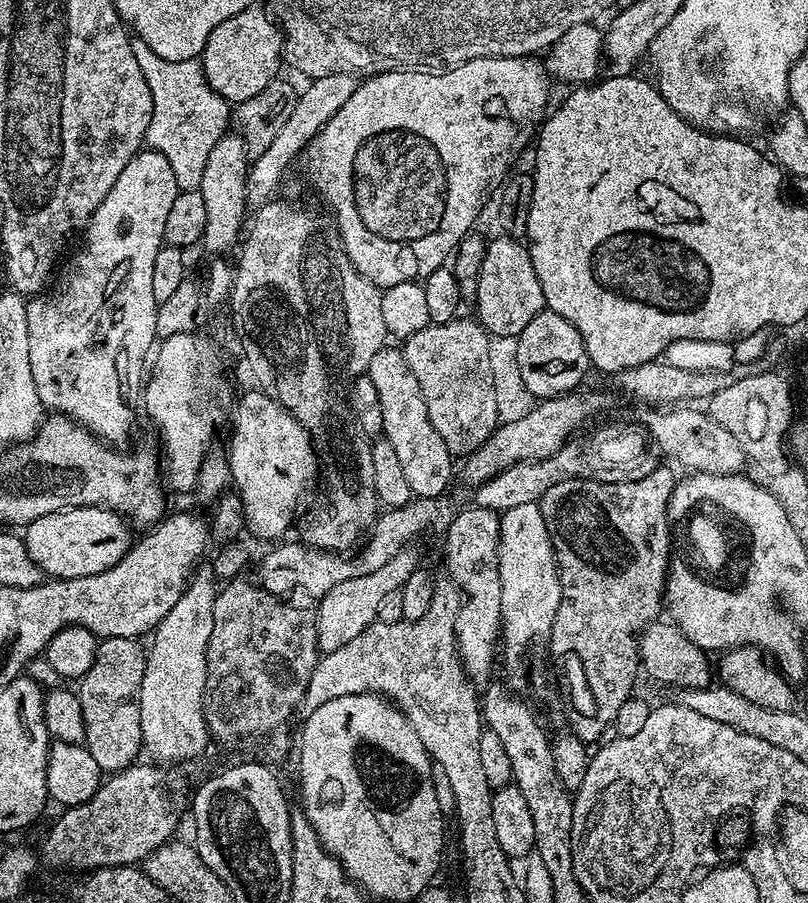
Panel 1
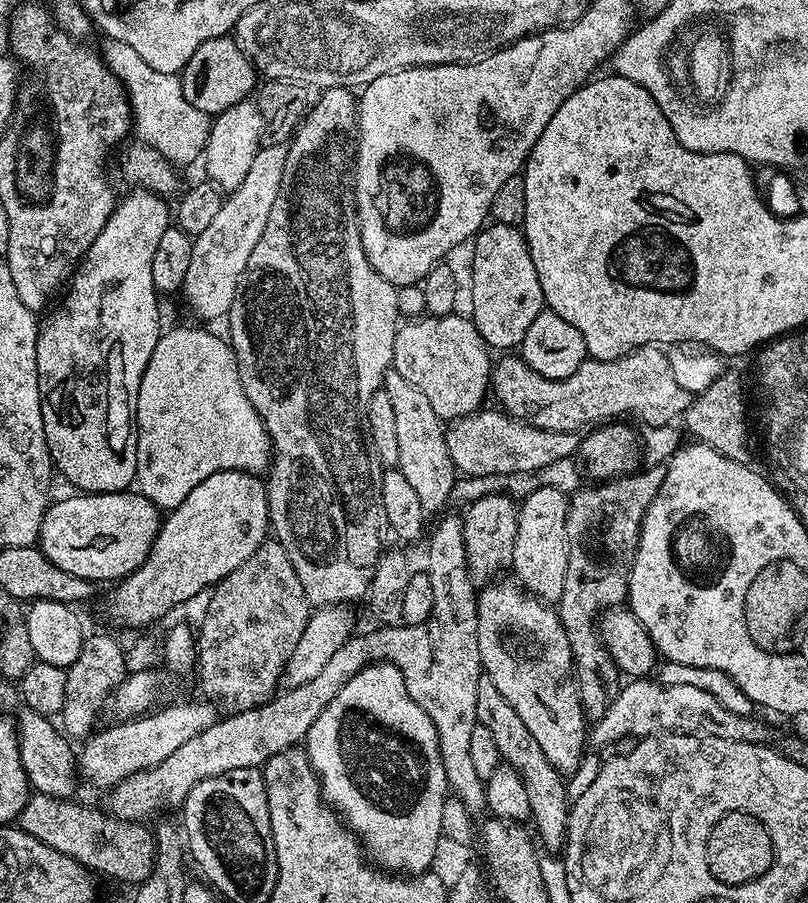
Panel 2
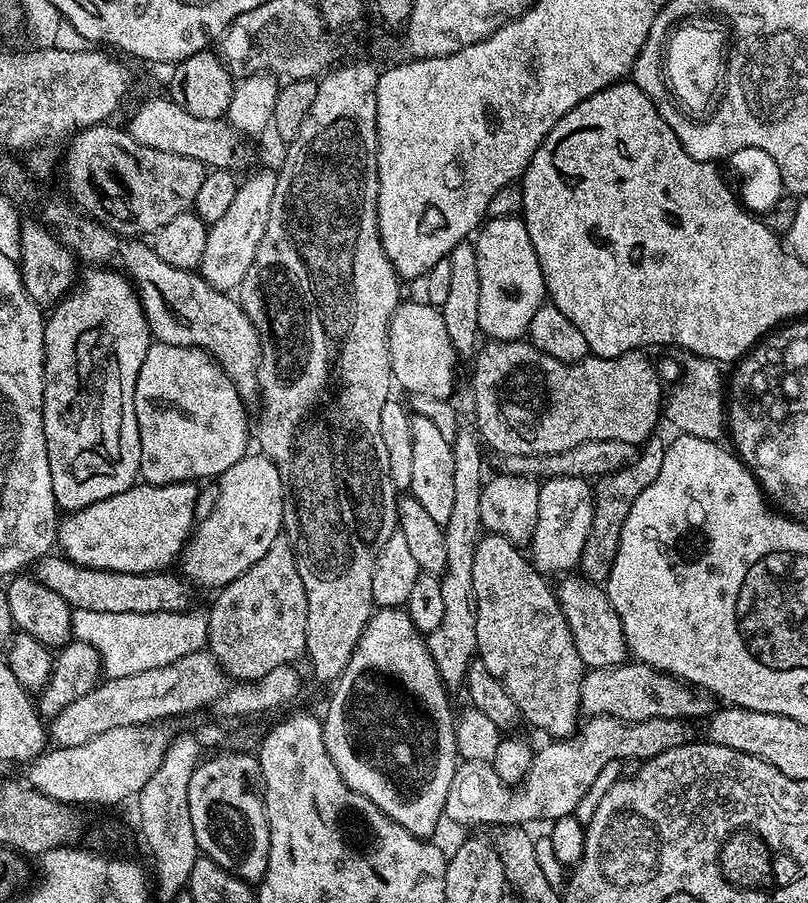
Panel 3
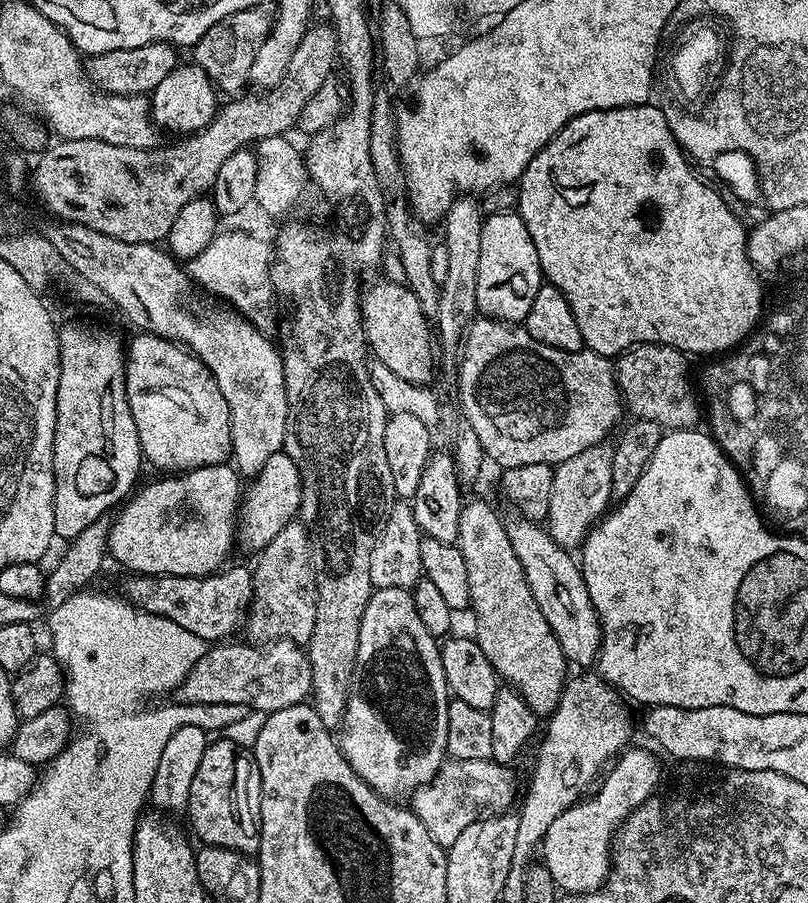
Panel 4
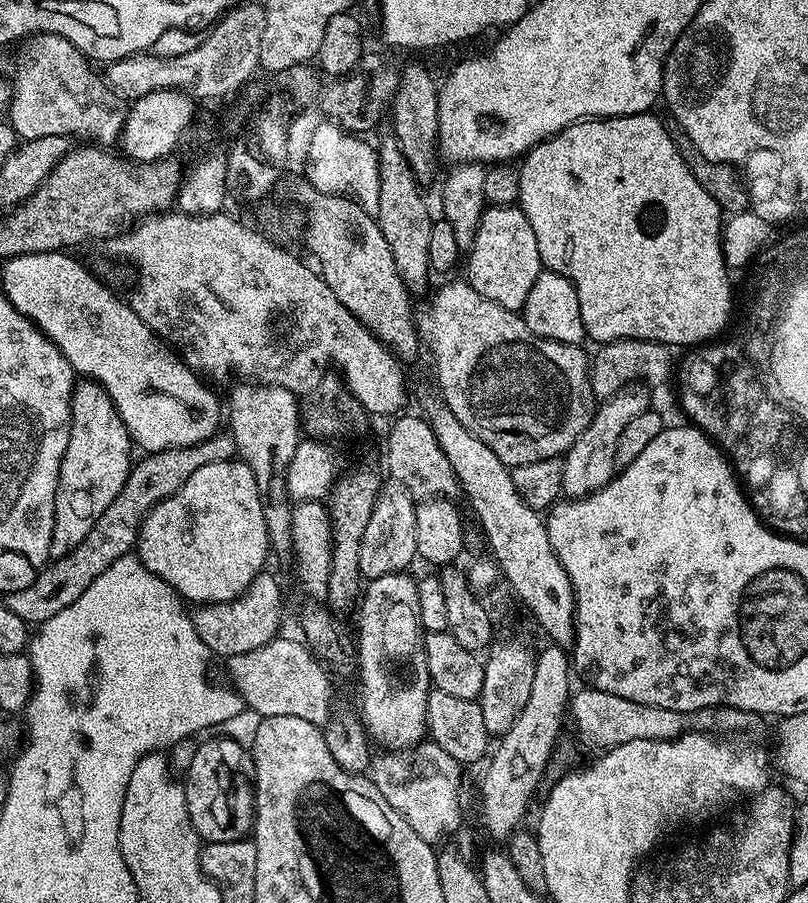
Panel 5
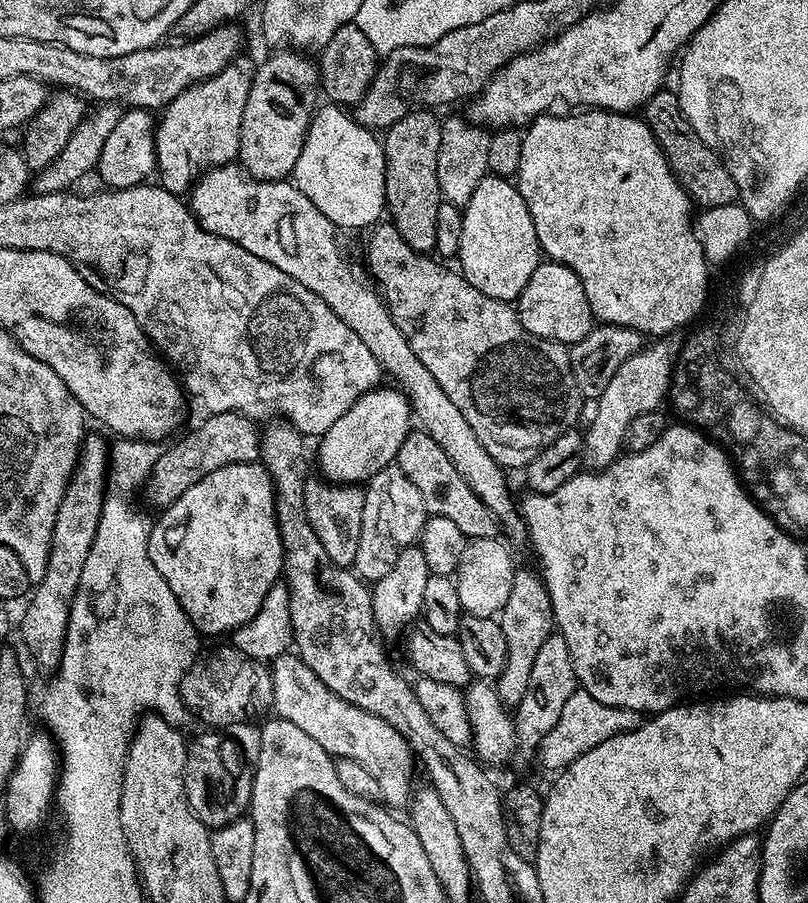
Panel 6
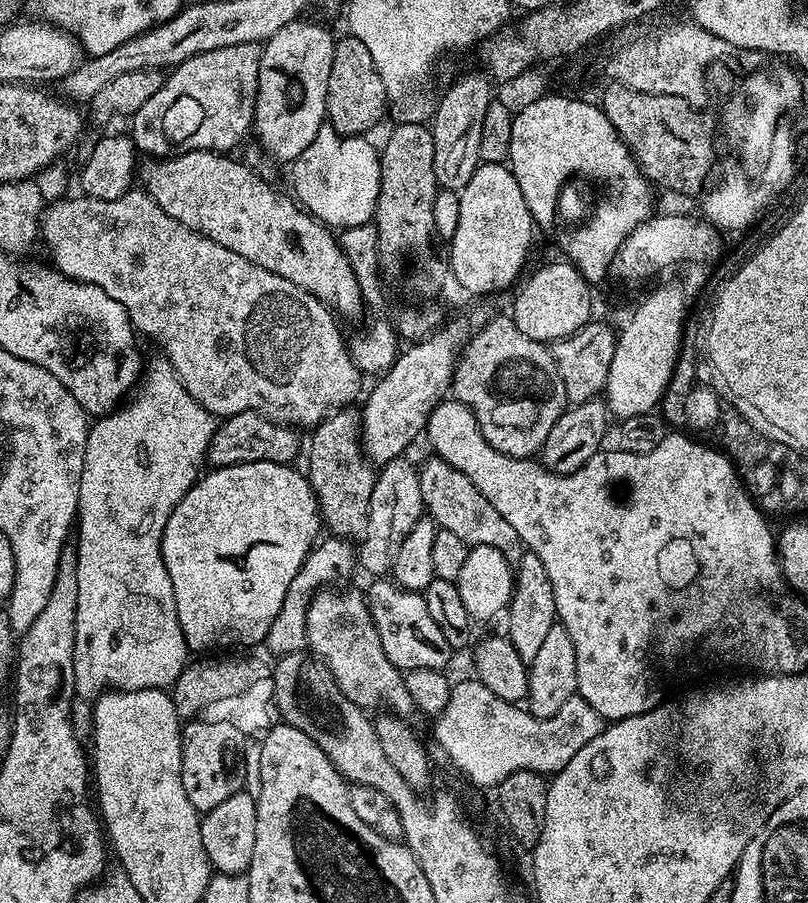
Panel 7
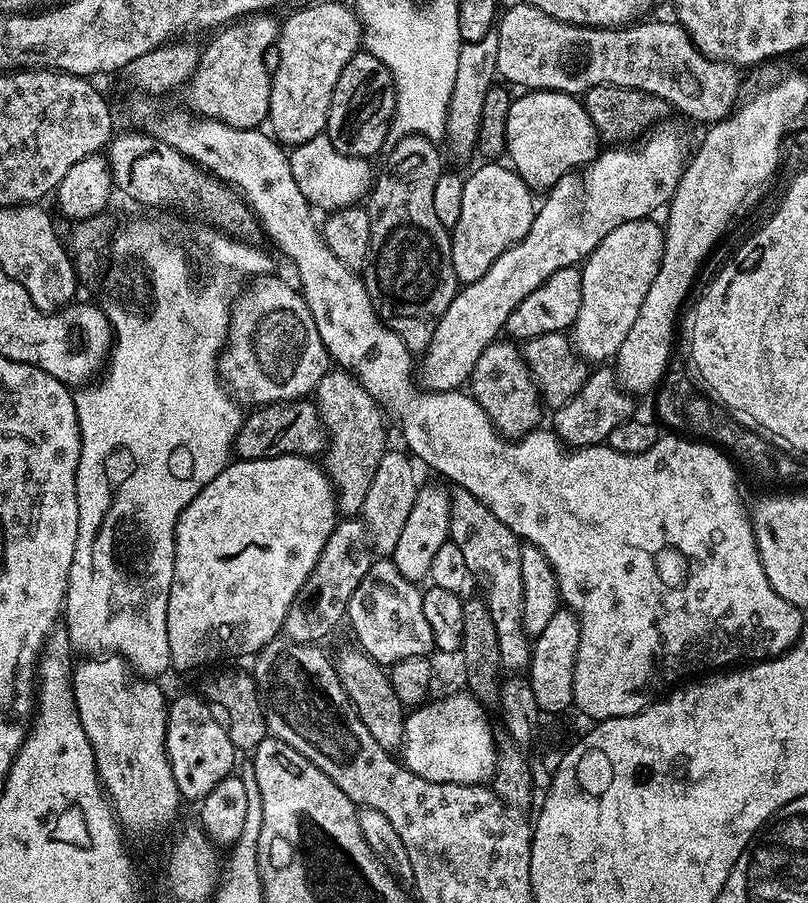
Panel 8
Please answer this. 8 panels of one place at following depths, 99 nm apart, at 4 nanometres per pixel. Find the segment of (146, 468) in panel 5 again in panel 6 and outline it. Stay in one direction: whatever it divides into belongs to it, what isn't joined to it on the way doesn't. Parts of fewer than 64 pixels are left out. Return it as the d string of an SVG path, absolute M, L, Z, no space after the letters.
M214 412L203 417L205 420L189 436L178 441L173 448L165 447L158 462L152 467L152 475L146 485L148 500L163 510L171 506L194 482L202 482L206 474L222 470L227 464L254 464L260 460L260 433L257 421L241 412Z

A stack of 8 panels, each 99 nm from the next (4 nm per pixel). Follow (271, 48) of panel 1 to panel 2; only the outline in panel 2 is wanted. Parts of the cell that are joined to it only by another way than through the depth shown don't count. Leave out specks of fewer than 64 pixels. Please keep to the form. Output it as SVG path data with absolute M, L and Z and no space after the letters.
M231 35L210 38L194 50L194 58L186 62L180 76L180 85L184 91L186 102L190 102L198 110L209 114L219 114L230 110L238 102L249 99L258 84L258 73L243 48Z

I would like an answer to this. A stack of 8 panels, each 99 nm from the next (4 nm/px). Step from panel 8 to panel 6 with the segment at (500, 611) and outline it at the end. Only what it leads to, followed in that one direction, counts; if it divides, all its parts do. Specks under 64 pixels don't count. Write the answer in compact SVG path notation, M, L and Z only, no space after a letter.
M423 430L409 432L406 442L402 442L402 450L398 450L395 463L402 470L402 474L406 474L406 478L410 478L414 486L418 486L418 494L422 494L425 513L450 518L450 522L455 522L464 536L473 540L497 535L496 516L490 514L490 510L486 510L482 498L478 498L478 494L470 490L466 478L462 478L462 474L454 470L454 462L446 458L446 450L442 450L442 446L438 446L438 442L434 442L434 438L430 438L428 432Z

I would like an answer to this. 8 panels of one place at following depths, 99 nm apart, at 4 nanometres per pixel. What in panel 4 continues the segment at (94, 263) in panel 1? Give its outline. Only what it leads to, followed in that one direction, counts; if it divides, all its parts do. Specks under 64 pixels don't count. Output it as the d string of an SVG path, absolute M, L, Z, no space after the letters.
M61 327L59 334L60 373L56 395L56 429L52 447L56 493L52 505L56 536L67 542L82 534L82 530L86 530L90 522L108 516L137 487L136 475L140 472L140 464L142 465L142 453L138 430L134 426L134 418L130 414L126 398L126 348L122 340L120 344L114 333L99 332L96 328Z

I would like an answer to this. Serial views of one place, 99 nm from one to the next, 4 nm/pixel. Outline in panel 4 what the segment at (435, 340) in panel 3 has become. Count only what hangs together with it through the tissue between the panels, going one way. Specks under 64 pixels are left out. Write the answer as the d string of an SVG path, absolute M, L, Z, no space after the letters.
M380 280L377 284L372 284L363 289L360 298L360 314L364 321L364 337L370 349L371 355L386 370L394 370L398 378L406 378L406 382L414 382L425 386L431 385L432 371L438 368L438 356L432 353L434 348L434 328L430 319L422 312L418 298L408 287L407 283L399 282L395 284L392 280Z

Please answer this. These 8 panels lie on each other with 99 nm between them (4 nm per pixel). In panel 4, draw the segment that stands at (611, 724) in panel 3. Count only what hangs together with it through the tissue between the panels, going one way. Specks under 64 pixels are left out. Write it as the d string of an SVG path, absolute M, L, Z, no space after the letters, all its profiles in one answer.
M445 759L436 777L412 793L410 811L420 819L422 826L426 826L426 830L430 830L430 838L447 850L454 838L458 838L470 822L481 819L482 814L500 814L513 807L512 776L508 771L505 765L493 759Z

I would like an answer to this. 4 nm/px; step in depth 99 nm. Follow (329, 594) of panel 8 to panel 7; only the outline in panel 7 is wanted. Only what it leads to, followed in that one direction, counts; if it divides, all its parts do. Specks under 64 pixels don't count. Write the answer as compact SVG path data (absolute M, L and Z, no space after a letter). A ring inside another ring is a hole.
M329 535L328 540L321 539L304 559L304 564L294 574L294 582L290 582L290 590L286 590L286 598L278 616L268 631L266 648L273 652L273 657L279 658L286 654L305 651L308 639L306 638L306 614L313 596L317 592L327 589L335 580L348 576L358 564L358 552L353 541L341 540L339 536ZM324 540L324 541L323 541ZM321 542L321 544L320 544Z

